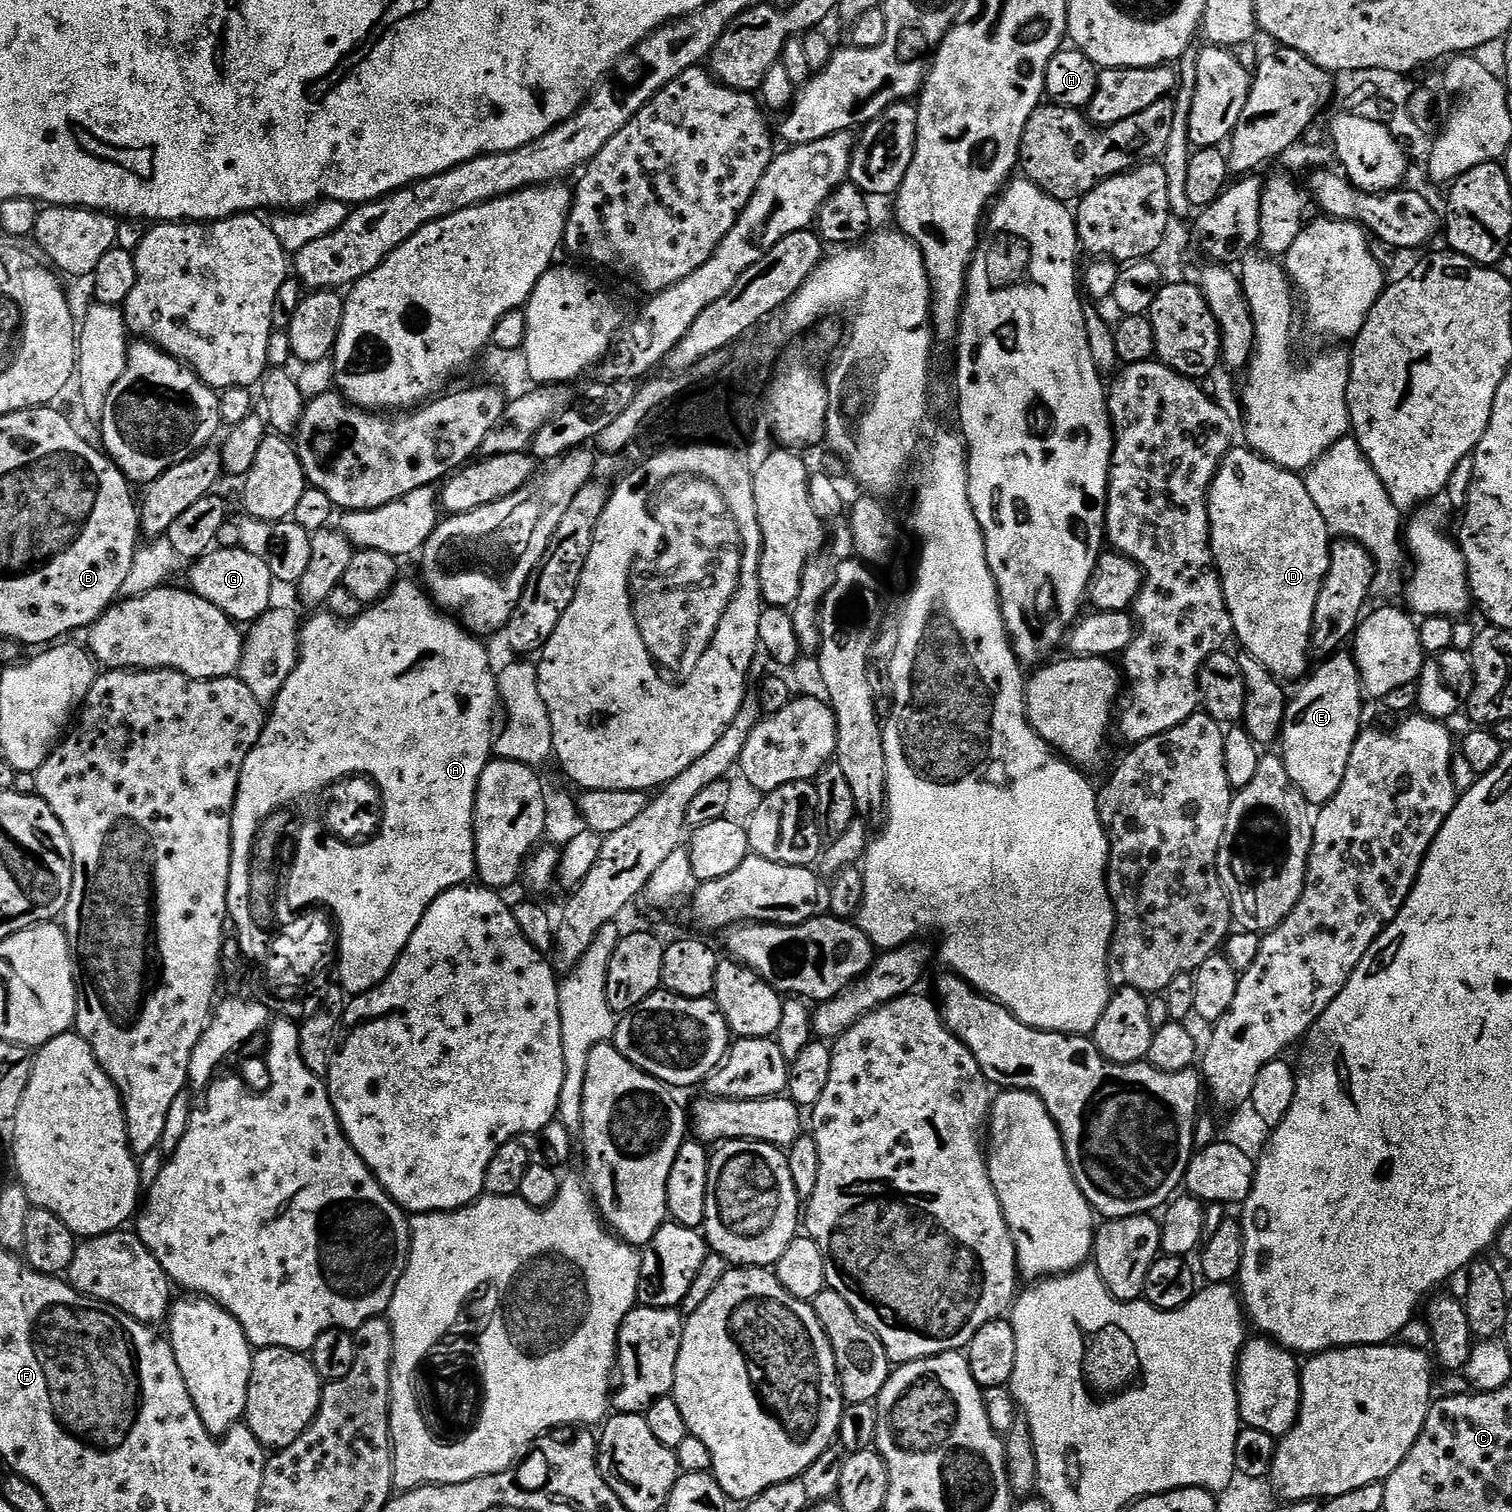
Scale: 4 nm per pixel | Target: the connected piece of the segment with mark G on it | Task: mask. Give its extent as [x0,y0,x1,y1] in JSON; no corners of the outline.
[189,546,276,624]

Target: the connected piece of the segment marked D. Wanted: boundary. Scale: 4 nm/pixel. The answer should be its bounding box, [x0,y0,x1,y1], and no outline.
[1208,446,1331,682]

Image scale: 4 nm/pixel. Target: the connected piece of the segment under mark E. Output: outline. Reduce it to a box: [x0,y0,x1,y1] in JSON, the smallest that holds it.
[1282,650,1366,806]

